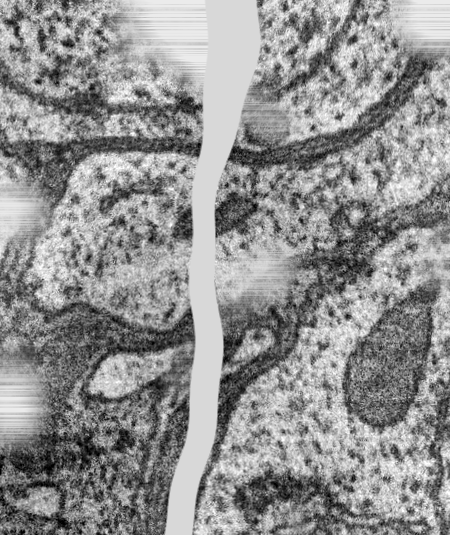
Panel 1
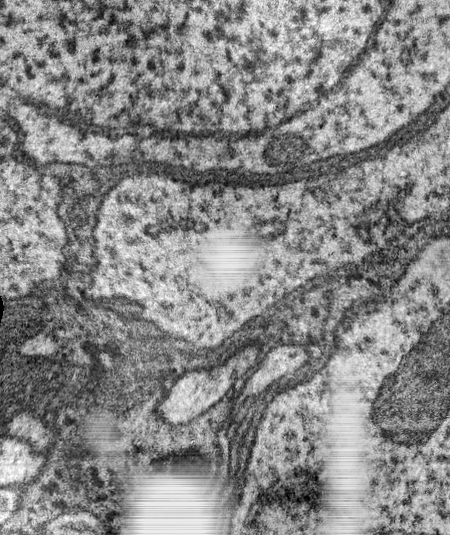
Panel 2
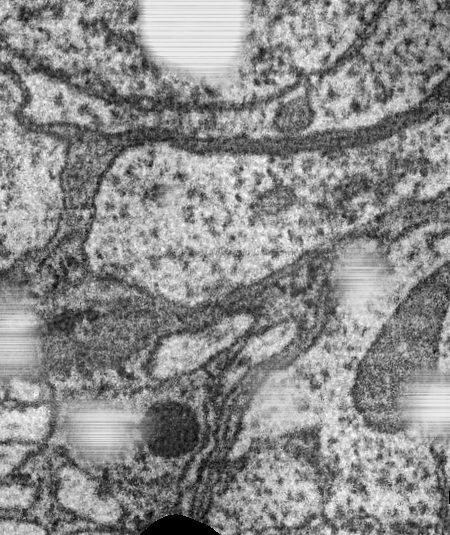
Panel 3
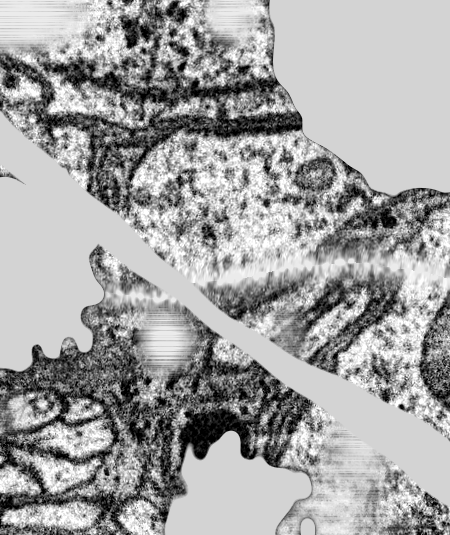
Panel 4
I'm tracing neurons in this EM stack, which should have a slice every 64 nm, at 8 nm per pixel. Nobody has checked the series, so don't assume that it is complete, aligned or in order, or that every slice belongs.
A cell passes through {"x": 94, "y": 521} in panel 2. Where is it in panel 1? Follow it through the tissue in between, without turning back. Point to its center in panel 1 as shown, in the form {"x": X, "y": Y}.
{"x": 46, "y": 500}

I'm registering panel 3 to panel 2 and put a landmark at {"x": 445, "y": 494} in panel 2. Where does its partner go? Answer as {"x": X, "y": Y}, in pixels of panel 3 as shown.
{"x": 421, "y": 484}

